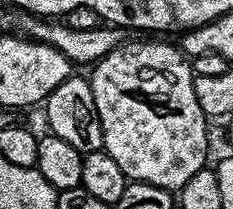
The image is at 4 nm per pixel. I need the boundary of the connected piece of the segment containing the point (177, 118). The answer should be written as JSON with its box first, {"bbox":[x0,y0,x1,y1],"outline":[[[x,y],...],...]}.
{"bbox":[89,40,211,192],"outline":[[[126,40],[115,50],[108,52],[108,56],[104,56],[99,62],[93,63],[92,70],[94,70],[94,74],[89,75],[90,87],[92,88],[92,96],[96,100],[96,112],[100,116],[102,144],[106,154],[112,156],[112,160],[116,160],[116,164],[120,164],[120,168],[129,181],[156,184],[171,192],[181,191],[182,186],[188,184],[188,180],[192,180],[192,176],[196,176],[196,172],[200,172],[207,165],[206,152],[211,149],[208,119],[206,113],[200,108],[200,104],[196,104],[195,73],[191,69],[187,55],[183,54],[177,45],[169,46],[166,42],[130,42],[130,40]]]}

